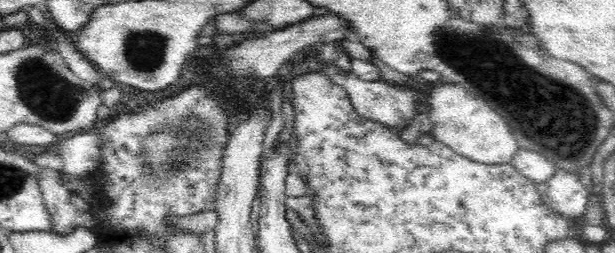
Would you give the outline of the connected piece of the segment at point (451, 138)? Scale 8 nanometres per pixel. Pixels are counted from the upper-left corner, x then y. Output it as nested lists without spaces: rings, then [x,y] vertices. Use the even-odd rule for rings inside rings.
[[[455,84],[436,86],[429,94],[427,102],[429,107],[427,113],[433,123],[431,134],[434,135],[435,140],[452,148],[457,154],[472,161],[482,162],[483,164],[499,165],[500,163],[511,163],[513,157],[520,149],[509,124],[485,100],[481,100],[479,96],[467,92],[465,88],[455,86]]]

